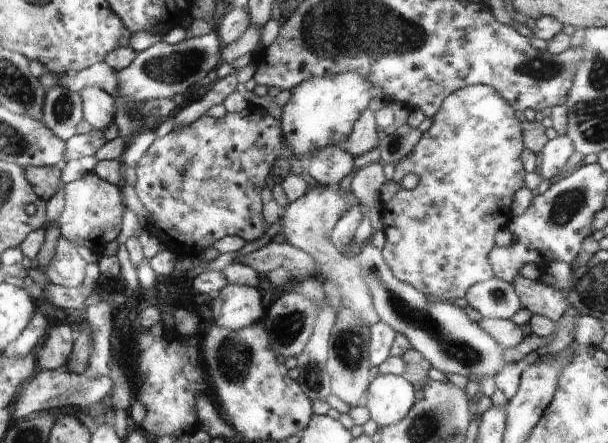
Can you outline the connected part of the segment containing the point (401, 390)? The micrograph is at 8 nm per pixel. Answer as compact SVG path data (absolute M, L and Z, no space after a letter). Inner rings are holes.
M378 374L367 389L365 406L380 427L406 419L419 397L419 389L400 375Z

